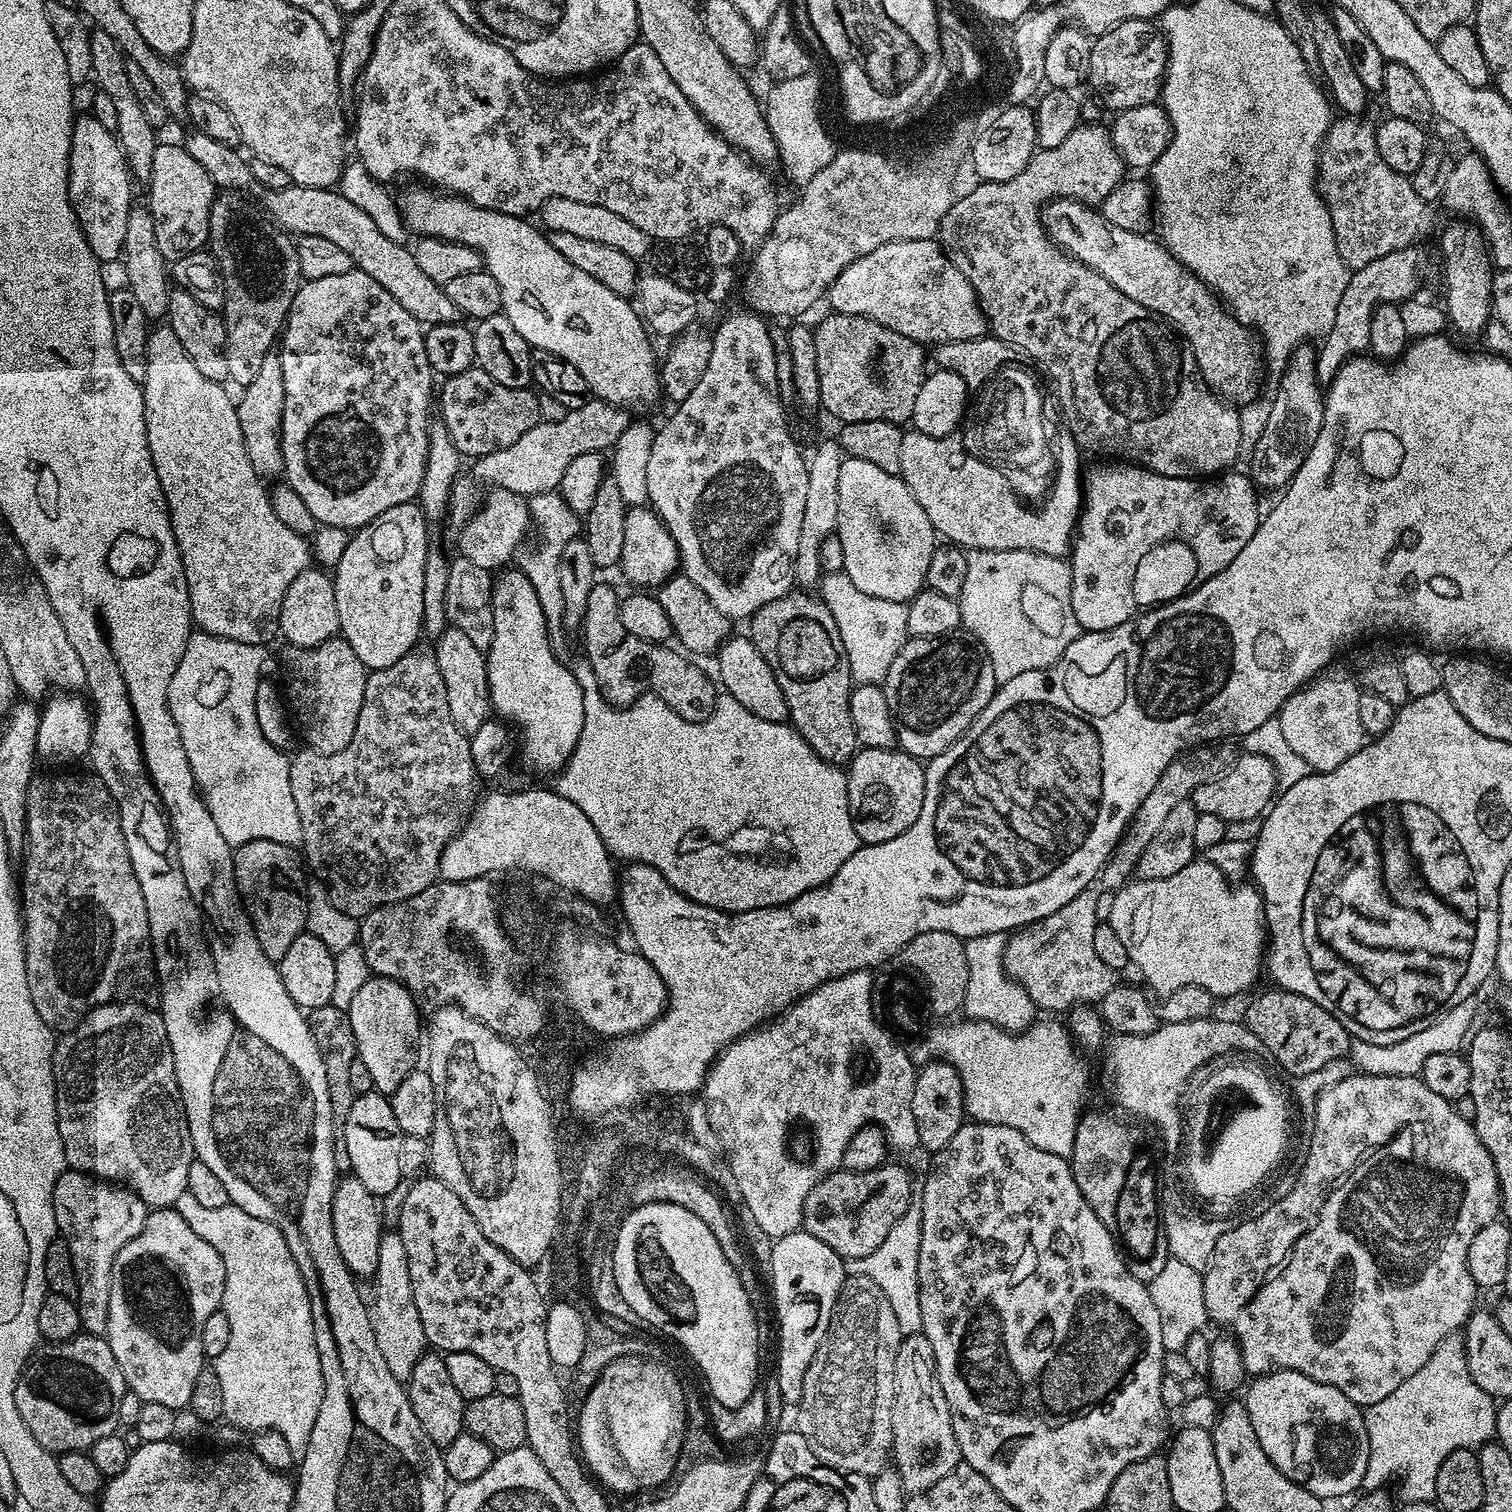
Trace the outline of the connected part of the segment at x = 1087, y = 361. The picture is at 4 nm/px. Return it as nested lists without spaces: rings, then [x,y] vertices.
[[[1040,148],[1030,158],[1026,170],[1018,174],[1018,178],[1010,178],[1010,182],[986,180],[977,183],[977,188],[970,189],[965,196],[957,195],[940,223],[939,244],[948,255],[950,262],[966,276],[970,286],[976,291],[984,314],[990,321],[991,335],[1000,344],[1009,344],[1010,347],[1022,352],[1028,360],[1032,359],[1052,379],[1052,388],[1060,399],[1061,410],[1064,411],[1064,420],[1068,423],[1068,428],[1072,431],[1078,447],[1085,448],[1088,452],[1097,452],[1100,455],[1097,457],[1119,458],[1121,461],[1138,464],[1142,468],[1150,469],[1151,472],[1170,478],[1186,478],[1191,481],[1193,478],[1211,478],[1223,474],[1235,465],[1232,463],[1240,456],[1239,411],[1231,403],[1221,399],[1201,378],[1192,349],[1181,339],[1169,321],[1146,310],[1146,306],[1138,306],[1134,298],[1126,298],[1126,294],[1110,286],[1110,282],[1106,282],[1102,274],[1090,270],[1082,261],[1072,259],[1067,252],[1057,248],[1044,232],[1044,226],[1040,222],[1041,211],[1049,200],[1060,199],[1059,192],[1068,192],[1064,198],[1066,200],[1077,200],[1089,206],[1099,206],[1104,203],[1106,194],[1110,194],[1110,190],[1114,190],[1114,186],[1120,184],[1116,178],[1116,168],[1112,168],[1112,184],[1108,184],[1108,180],[1096,180],[1096,172],[1100,172],[1100,168],[1096,168],[1096,160],[1080,160],[1080,156],[1084,156],[1084,148]]]

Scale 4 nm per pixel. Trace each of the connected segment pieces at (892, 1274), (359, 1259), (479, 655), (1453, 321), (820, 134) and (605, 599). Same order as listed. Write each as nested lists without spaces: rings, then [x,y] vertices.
[[[913,1206],[902,1214],[902,1218],[886,1234],[886,1242],[866,1258],[847,1261],[846,1268],[851,1275],[865,1276],[870,1282],[878,1282],[878,1290],[890,1298],[894,1306],[894,1318],[898,1318],[901,1333],[916,1334],[922,1329],[922,1306],[918,1300],[918,1242],[922,1242],[922,1214]]]
[[[344,1174],[336,1181],[332,1217],[334,1218],[334,1240],[338,1242],[338,1254],[342,1254],[342,1262],[357,1278],[375,1277],[378,1270],[378,1250],[382,1246],[382,1238],[386,1231],[384,1216],[380,1213],[381,1201],[358,1178]]]
[[[451,626],[445,628],[439,640],[435,641],[434,651],[438,670],[442,670],[442,682],[446,682],[446,703],[450,706],[450,718],[454,718],[454,726],[458,726],[458,730],[462,730],[470,738],[478,730],[478,726],[482,726],[482,722],[486,722],[493,715],[492,699],[488,693],[486,653],[478,650],[478,646],[474,646],[474,642],[470,642],[470,638],[462,634],[462,630]]]
[[[1472,222],[1452,224],[1440,236],[1440,252],[1444,255],[1444,302],[1447,323],[1464,336],[1478,337],[1492,316],[1492,278],[1494,267],[1484,235]]]
[[[815,74],[807,76],[795,76],[789,80],[776,80],[773,88],[768,92],[768,101],[763,101],[762,107],[764,117],[770,126],[770,134],[774,134],[774,142],[779,161],[783,164],[785,172],[792,178],[796,186],[803,186],[822,170],[836,156],[837,145],[832,145],[832,136],[824,129],[824,124],[820,121],[820,80]]]
[[[598,582],[590,590],[590,599],[586,601],[586,614],[582,625],[584,652],[588,655],[585,656],[586,663],[592,667],[592,673],[595,674],[596,680],[600,683],[600,690],[603,692],[604,697],[607,698],[608,703],[617,706],[627,706],[633,704],[640,696],[651,694],[662,698],[662,702],[666,702],[666,706],[674,709],[686,722],[700,724],[706,718],[710,718],[714,714],[718,699],[718,688],[714,683],[713,677],[711,680],[695,664],[695,662],[697,663],[695,659],[689,658],[683,651],[677,650],[675,647],[672,649],[668,648],[672,646],[652,644],[648,640],[634,638],[634,634],[630,634],[626,630],[626,626],[622,626],[620,602],[621,597],[619,595],[616,596],[615,590],[610,585]]]

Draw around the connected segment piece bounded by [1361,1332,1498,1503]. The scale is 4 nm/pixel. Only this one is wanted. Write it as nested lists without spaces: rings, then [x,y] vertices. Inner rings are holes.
[[[1452,1332],[1438,1344],[1438,1349],[1417,1373],[1406,1378],[1389,1397],[1363,1409],[1370,1458],[1367,1460],[1361,1487],[1365,1491],[1379,1491],[1384,1486],[1384,1481],[1400,1474],[1403,1482],[1400,1486],[1401,1501],[1431,1503],[1436,1497],[1438,1467],[1442,1466],[1447,1455],[1462,1448],[1478,1450],[1495,1437],[1497,1407],[1495,1399],[1486,1394],[1469,1374],[1463,1333]]]

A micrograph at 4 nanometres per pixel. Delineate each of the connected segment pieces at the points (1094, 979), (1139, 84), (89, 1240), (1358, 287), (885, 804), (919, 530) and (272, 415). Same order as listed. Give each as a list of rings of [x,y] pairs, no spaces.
[[[1232,740],[1211,741],[1181,752],[1143,799],[1142,806],[1129,821],[1128,828],[1117,844],[1113,857],[1097,873],[1094,886],[1078,894],[1078,898],[1066,902],[1062,910],[1050,914],[1045,920],[1029,924],[1007,937],[1004,970],[1009,978],[1022,986],[1022,990],[1026,990],[1026,994],[1030,994],[1041,1013],[1064,1014],[1077,1006],[1092,1006],[1116,988],[1117,969],[1106,966],[1106,962],[1102,962],[1094,950],[1094,930],[1098,923],[1095,911],[1100,892],[1120,891],[1135,873],[1138,858],[1145,852],[1154,834],[1162,828],[1171,810],[1179,802],[1189,799],[1198,786],[1224,776],[1239,755],[1239,745]]]
[[[1127,20],[1110,31],[1092,40],[1090,50],[1090,70],[1087,87],[1094,93],[1105,109],[1112,108],[1113,113],[1130,110],[1134,106],[1155,104],[1161,99],[1164,86],[1164,74],[1168,70],[1168,42],[1164,33],[1151,20]]]
[[[65,1170],[58,1178],[52,1195],[56,1231],[59,1239],[68,1241],[70,1258],[74,1262],[74,1278],[78,1278],[78,1290],[74,1297],[80,1308],[80,1327],[89,1336],[104,1336],[108,1331],[110,1318],[110,1282],[114,1270],[114,1258],[118,1258],[118,1250],[142,1230],[149,1214],[148,1205],[128,1188],[99,1179],[87,1172]]]
[[[1414,246],[1386,254],[1369,265],[1355,269],[1347,282],[1346,291],[1338,302],[1334,325],[1323,337],[1316,356],[1316,376],[1321,385],[1328,385],[1344,361],[1367,351],[1370,340],[1370,320],[1376,306],[1385,303],[1400,304],[1417,292],[1420,256]]]
[[[860,748],[852,757],[846,768],[848,777],[848,805],[850,818],[854,822],[854,830],[858,834],[861,845],[890,842],[890,838],[898,838],[922,814],[922,798],[926,790],[924,777],[925,765],[909,752],[894,748]]]
[[[845,458],[842,462],[842,471],[838,473],[838,522],[836,523],[834,535],[842,542],[843,572],[850,578],[850,582],[854,582],[854,586],[858,586],[858,590],[862,590],[862,594],[874,594],[874,598],[886,598],[886,602],[907,605],[908,601],[914,599],[925,587],[926,570],[930,566],[930,558],[938,546],[938,535],[935,529],[932,528],[930,518],[926,516],[926,510],[918,504],[918,499],[915,498],[900,476],[886,474],[886,470],[873,466],[870,462],[862,462],[862,458]]]
[[[273,350],[262,358],[262,366],[254,377],[254,382],[243,385],[241,396],[236,400],[236,413],[238,414],[238,426],[242,426],[242,442],[246,446],[246,454],[250,454],[250,466],[257,476],[279,477],[284,471],[284,459],[282,458],[282,410],[284,409],[284,391],[282,390],[282,362],[279,351]]]

